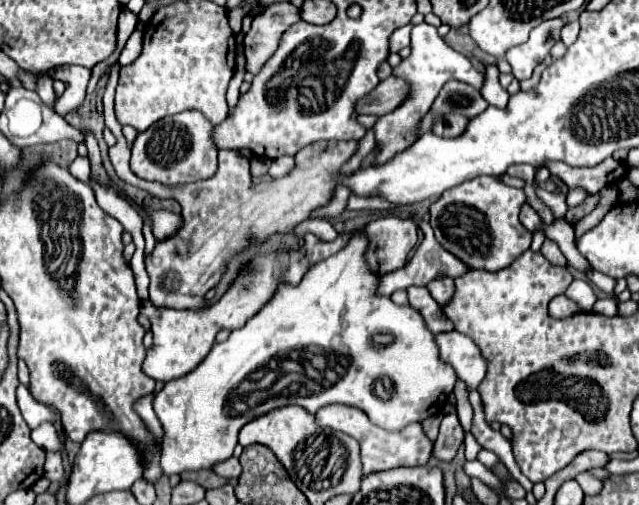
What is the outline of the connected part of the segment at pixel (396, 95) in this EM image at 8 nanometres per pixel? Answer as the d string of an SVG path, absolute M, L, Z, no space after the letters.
M387 77L385 81L381 81L367 97L361 97L355 105L357 113L365 113L365 115L383 115L383 113L391 113L395 109L395 105L399 105L405 97L407 87L403 85L401 79L397 77Z

